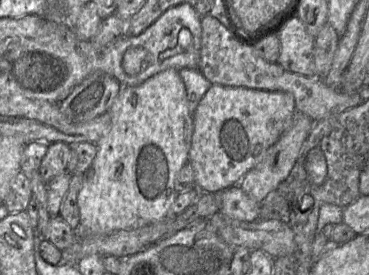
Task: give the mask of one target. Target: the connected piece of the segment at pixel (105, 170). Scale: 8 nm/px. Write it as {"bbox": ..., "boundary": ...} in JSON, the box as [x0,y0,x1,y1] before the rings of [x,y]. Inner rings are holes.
{"bbox":[77,69,193,234],"boundary":[[[166,69],[138,86],[122,85],[108,113],[111,118],[110,128],[96,143],[96,156],[82,174],[82,186],[77,196],[79,227],[84,233],[108,234],[117,230],[134,229],[170,215],[177,196],[176,176],[188,163],[193,115],[189,112],[179,70]]]}

